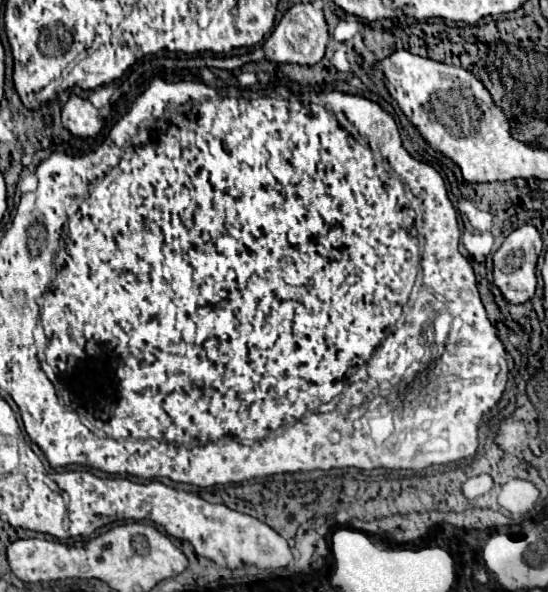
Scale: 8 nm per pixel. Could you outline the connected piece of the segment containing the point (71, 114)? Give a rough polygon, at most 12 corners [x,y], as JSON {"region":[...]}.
{"region":[[73,94],[61,120],[71,134],[95,136],[103,126],[99,110]]}

